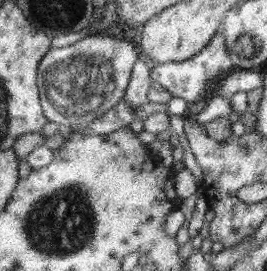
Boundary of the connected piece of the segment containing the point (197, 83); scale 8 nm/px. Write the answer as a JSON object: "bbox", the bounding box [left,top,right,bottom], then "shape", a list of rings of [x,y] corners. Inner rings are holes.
{"bbox":[150,30,235,105],"shape":[[[220,30],[211,38],[211,41],[202,51],[198,51],[193,57],[180,62],[168,61],[167,63],[155,64],[150,69],[150,79],[166,89],[172,97],[181,97],[189,105],[192,105],[211,97],[217,81],[223,79],[233,69],[235,69],[235,65],[233,65],[229,57],[226,39]]]}

